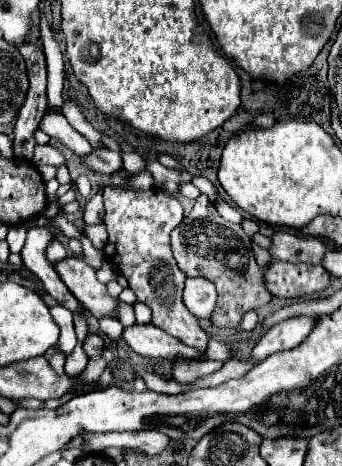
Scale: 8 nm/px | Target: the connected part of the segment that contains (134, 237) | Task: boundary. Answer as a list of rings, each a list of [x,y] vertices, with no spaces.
[[[105,187],[103,203],[107,211],[105,227],[109,233],[109,241],[103,249],[107,261],[111,261],[123,277],[127,277],[129,287],[133,289],[137,299],[147,307],[151,307],[153,325],[177,337],[185,345],[195,347],[199,351],[199,357],[195,359],[205,359],[209,335],[199,327],[199,319],[191,315],[183,305],[181,295],[187,277],[177,267],[169,247],[169,233],[183,219],[181,203],[171,193],[159,189],[125,191],[119,187]]]

